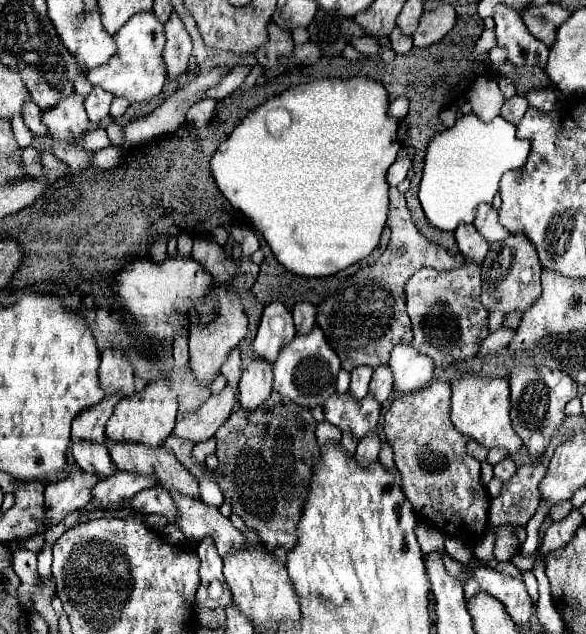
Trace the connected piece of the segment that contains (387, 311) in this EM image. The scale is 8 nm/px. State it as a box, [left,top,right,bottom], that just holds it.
[316,188,466,370]

